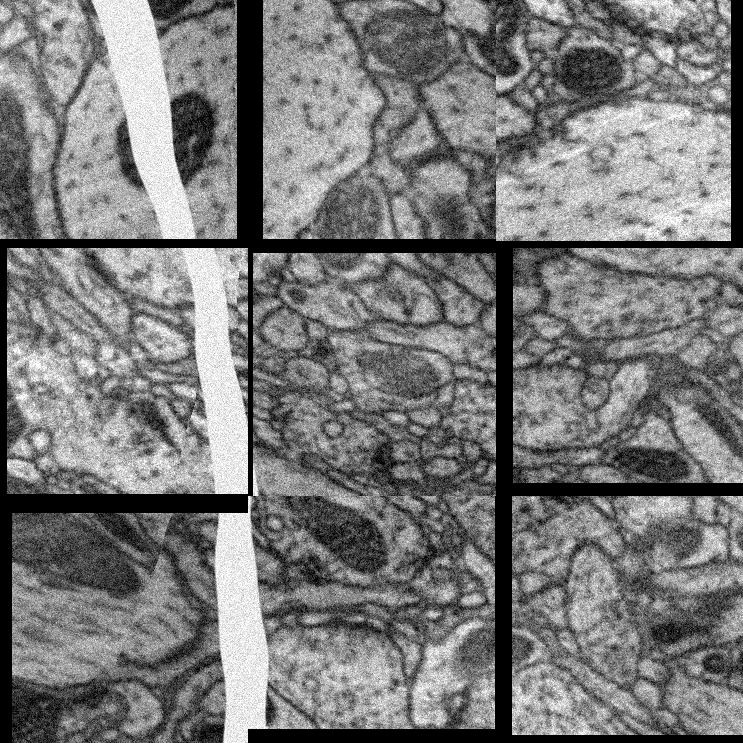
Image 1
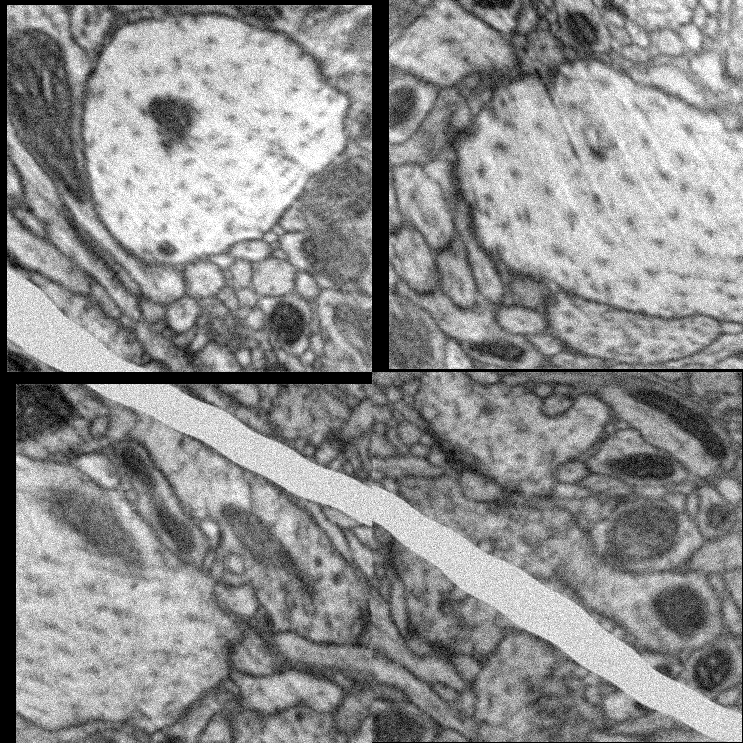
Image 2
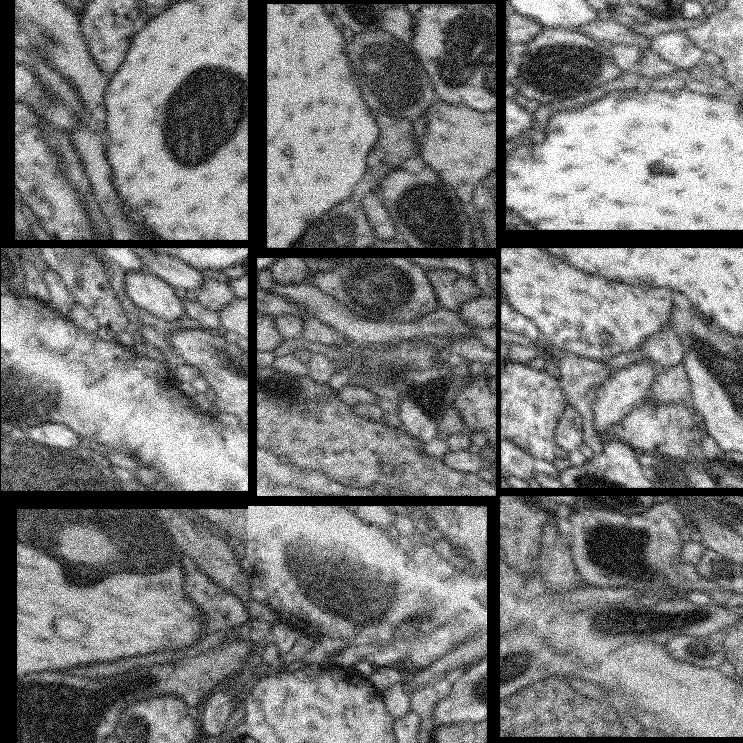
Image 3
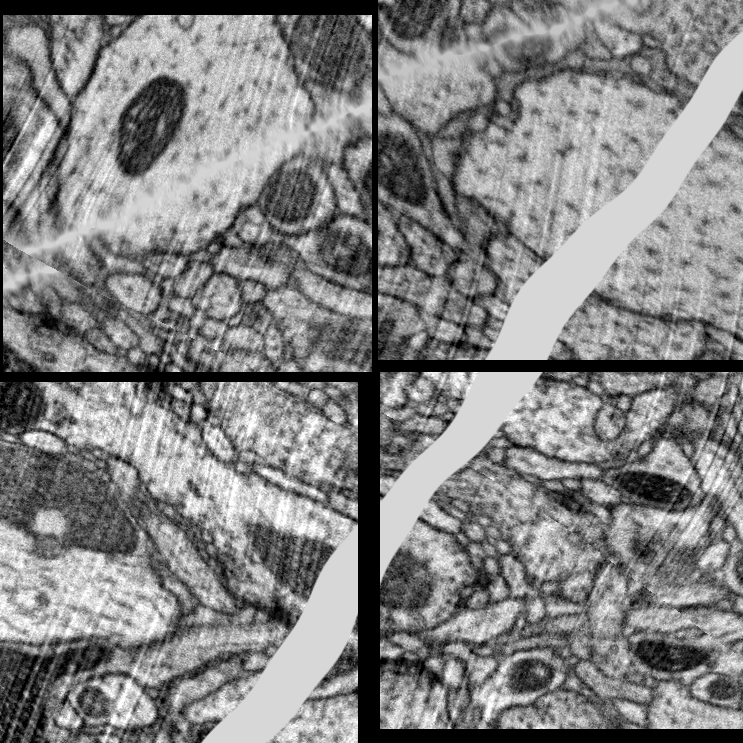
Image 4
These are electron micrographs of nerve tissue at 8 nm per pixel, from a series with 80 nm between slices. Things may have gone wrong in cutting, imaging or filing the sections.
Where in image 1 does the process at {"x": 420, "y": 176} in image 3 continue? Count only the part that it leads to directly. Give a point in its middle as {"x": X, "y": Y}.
{"x": 440, "y": 191}

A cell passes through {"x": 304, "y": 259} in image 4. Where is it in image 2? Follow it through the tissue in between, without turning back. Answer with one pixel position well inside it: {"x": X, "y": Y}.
{"x": 407, "y": 252}

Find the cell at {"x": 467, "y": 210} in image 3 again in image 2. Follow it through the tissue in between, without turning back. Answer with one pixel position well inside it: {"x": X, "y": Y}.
{"x": 443, "y": 42}

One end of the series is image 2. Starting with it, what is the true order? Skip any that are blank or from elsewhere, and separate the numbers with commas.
2, 1, 4, 3

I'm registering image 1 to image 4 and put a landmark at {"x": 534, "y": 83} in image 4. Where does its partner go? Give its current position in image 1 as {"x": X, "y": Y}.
{"x": 595, "y": 115}

